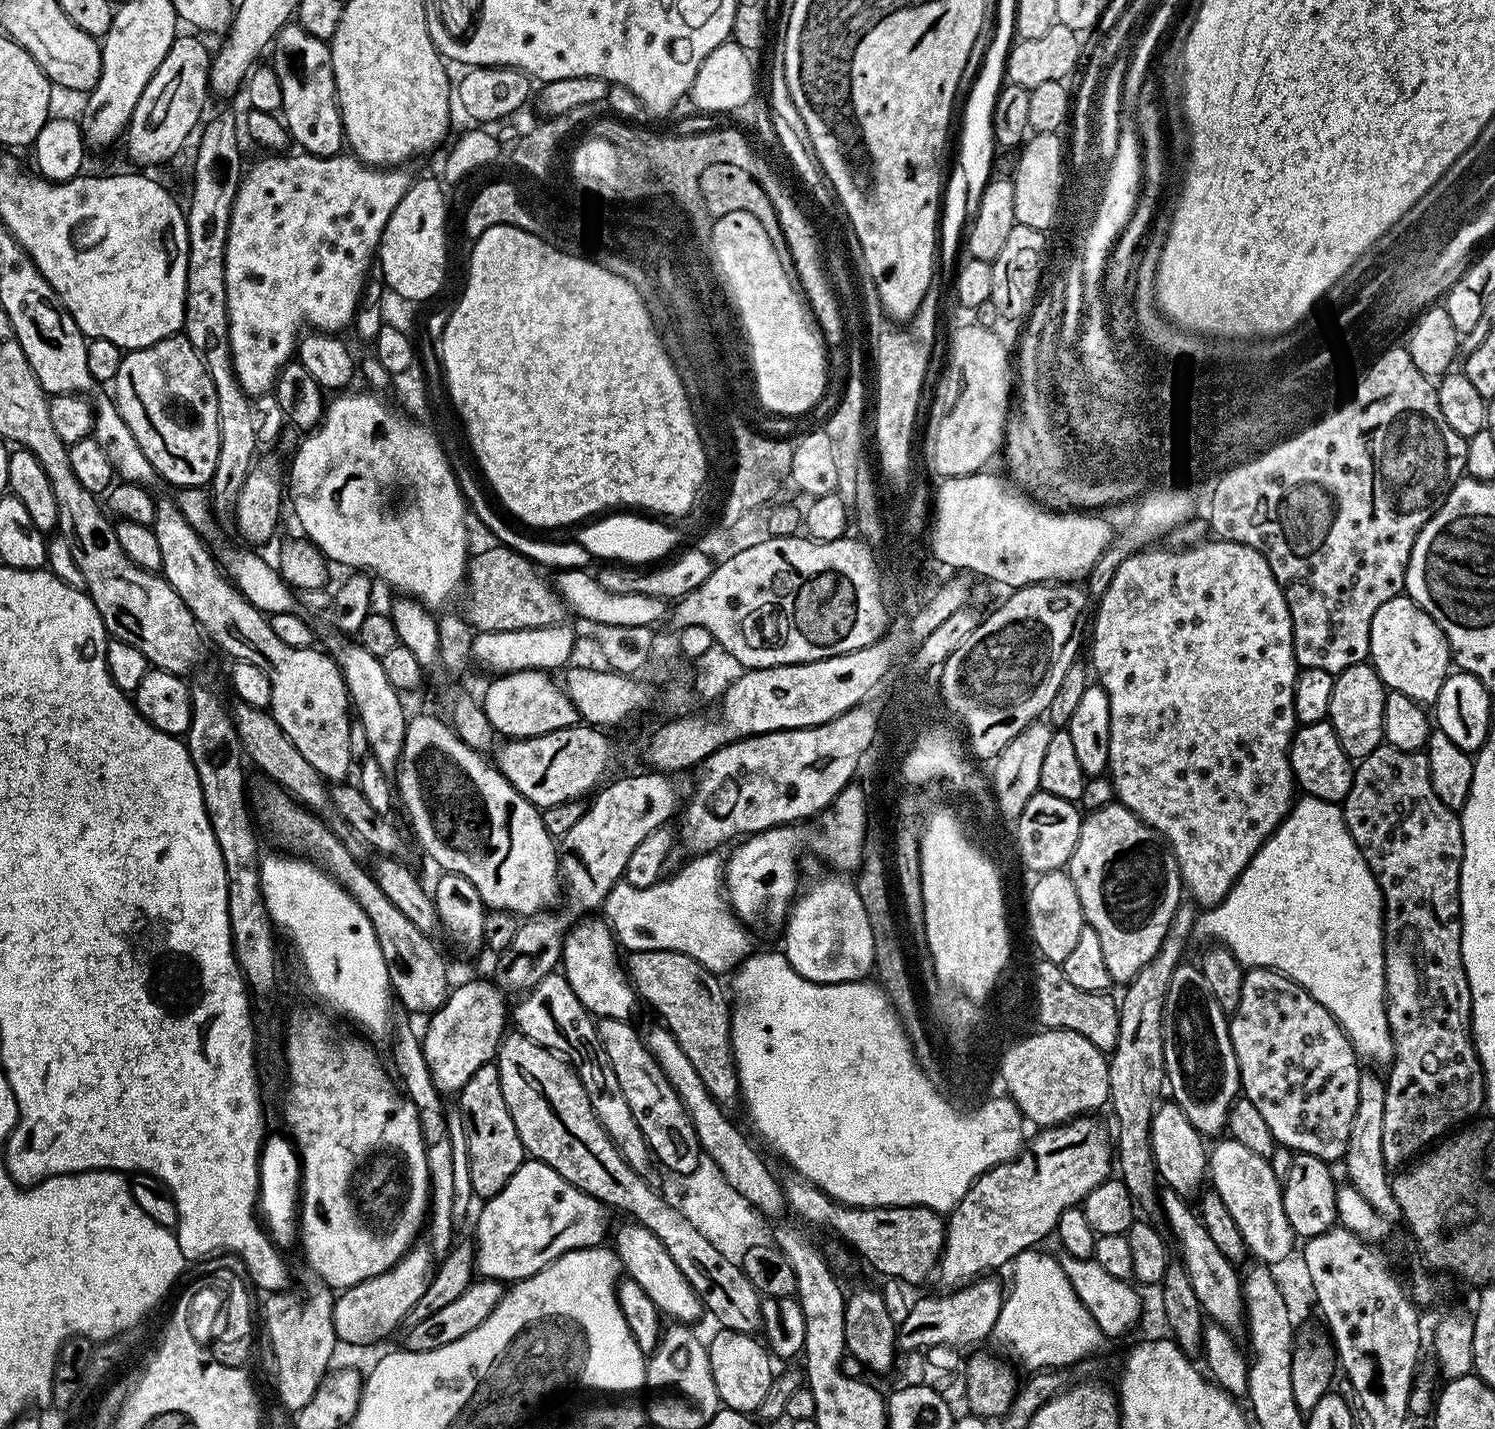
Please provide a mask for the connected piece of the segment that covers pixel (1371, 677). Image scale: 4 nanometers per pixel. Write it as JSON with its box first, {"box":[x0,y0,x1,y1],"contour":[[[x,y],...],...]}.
{"box":[1328,662,1388,762],"contour":[[[1365,662],[1346,666],[1346,670],[1335,673],[1334,690],[1330,690],[1330,710],[1328,723],[1332,725],[1334,734],[1338,734],[1338,742],[1344,753],[1353,761],[1359,762],[1374,749],[1385,743],[1384,739],[1384,707],[1388,692],[1382,678]]]}

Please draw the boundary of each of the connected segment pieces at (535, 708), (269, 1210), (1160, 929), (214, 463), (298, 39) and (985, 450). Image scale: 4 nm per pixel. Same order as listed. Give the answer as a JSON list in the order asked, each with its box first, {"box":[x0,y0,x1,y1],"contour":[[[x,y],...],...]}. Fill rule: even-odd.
[{"box":[482,670,578,740],"contour":[[[525,670],[495,677],[496,681],[485,690],[484,700],[482,698],[482,707],[494,733],[501,737],[504,735],[504,738],[525,740],[577,723],[578,713],[574,702],[563,687],[548,676],[551,675],[544,670]]]},{"box":[258,1135,302,1250],"contour":[[[267,1135],[258,1156],[258,1204],[273,1244],[281,1250],[297,1245],[299,1241],[298,1203],[302,1186],[302,1164],[293,1146],[285,1136]]]},{"box":[1066,802,1182,985],"contour":[[[1113,802],[1104,808],[1089,811],[1081,819],[1078,842],[1068,860],[1066,871],[1074,882],[1087,927],[1092,928],[1094,934],[1098,934],[1098,942],[1102,942],[1106,970],[1110,970],[1117,985],[1127,985],[1129,980],[1136,977],[1138,970],[1142,970],[1142,966],[1146,966],[1146,962],[1158,954],[1158,946],[1162,946],[1176,908],[1182,903],[1182,881],[1175,854],[1159,832],[1142,822],[1123,804]]]},{"box":[114,334,220,488],"contour":[[[183,334],[168,336],[162,342],[154,342],[145,348],[125,351],[114,387],[116,409],[122,414],[122,422],[126,422],[126,426],[130,426],[130,434],[138,438],[138,446],[142,446],[142,454],[150,458],[157,477],[176,488],[204,488],[218,466],[220,419],[216,387],[204,364],[203,355],[190,346]]]},{"box":[275,22,345,156],"contour":[[[294,22],[286,24],[276,33],[275,41],[292,44],[290,50],[304,52],[298,71],[281,75],[282,102],[280,112],[289,137],[309,156],[338,156],[345,147],[344,127],[340,107],[336,101],[331,47],[323,40],[313,37]]]},{"box":[924,322,1014,478],"contour":[[[971,322],[972,324],[964,324],[952,336],[952,345],[948,348],[948,365],[944,368],[944,373],[940,376],[940,381],[936,384],[936,393],[932,396],[932,409],[928,412],[928,429],[924,432],[924,460],[937,472],[937,477],[947,478],[949,476],[968,476],[971,472],[981,471],[985,467],[984,464],[996,451],[1001,451],[1002,445],[1005,443],[1006,429],[1010,424],[1010,412],[1008,416],[1008,395],[1014,392],[1014,368],[1010,363],[1010,348],[1007,348],[998,337],[992,333],[991,327],[985,326],[979,322]]]}]

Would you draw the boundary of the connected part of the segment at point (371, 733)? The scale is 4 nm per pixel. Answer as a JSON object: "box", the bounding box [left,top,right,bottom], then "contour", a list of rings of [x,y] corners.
{"box":[326,634,409,774],"contour":[[[333,634],[328,640],[326,651],[344,676],[348,687],[348,696],[354,707],[354,714],[366,728],[366,742],[369,743],[371,759],[382,766],[382,770],[389,774],[395,773],[400,767],[400,755],[404,749],[404,739],[408,729],[409,717],[404,716],[404,704],[401,693],[390,686],[390,678],[382,670],[379,656],[370,654],[355,639],[343,634]]]}

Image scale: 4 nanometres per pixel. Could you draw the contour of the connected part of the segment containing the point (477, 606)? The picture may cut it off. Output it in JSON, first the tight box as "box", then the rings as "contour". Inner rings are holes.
{"box":[466,546,566,632],"contour":[[[509,546],[488,548],[471,557],[466,569],[468,612],[466,619],[476,632],[505,632],[550,628],[565,623],[566,605],[541,569]]]}

